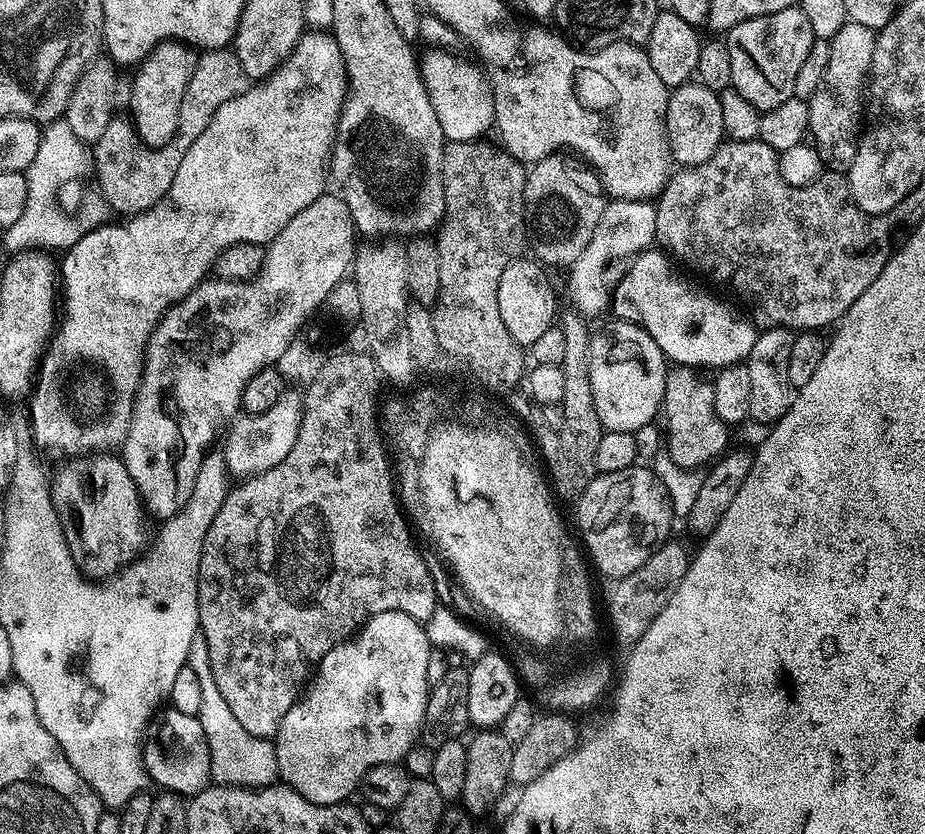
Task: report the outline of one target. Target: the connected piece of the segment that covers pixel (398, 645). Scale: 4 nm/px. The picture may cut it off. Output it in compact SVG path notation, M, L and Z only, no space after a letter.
M390 610L382 614L374 614L355 633L354 638L349 638L342 644L336 644L334 650L323 653L319 657L314 668L314 675L310 683L305 687L301 697L290 710L286 710L286 718L278 726L274 743L276 745L276 761L278 762L278 776L287 787L292 788L302 798L306 798L315 804L342 804L349 799L348 796L360 787L360 781L374 766L383 764L398 764L404 756L417 743L420 730L423 726L423 718L427 710L430 685L426 678L426 662L433 652L433 647L428 643L428 635L424 633L424 624L421 621L410 618L410 614L402 614L398 610Z

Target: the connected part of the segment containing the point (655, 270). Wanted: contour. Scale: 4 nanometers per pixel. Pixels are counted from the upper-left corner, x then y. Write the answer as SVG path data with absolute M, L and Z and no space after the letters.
M649 250L640 253L627 265L624 276L616 283L612 292L610 312L616 320L627 320L629 324L637 324L662 350L662 354L673 365L694 368L697 370L719 370L747 361L750 350L754 350L754 342L758 329L747 315L735 312L728 304L723 304L716 296L695 288L688 280L683 280L675 272L673 261L663 251Z

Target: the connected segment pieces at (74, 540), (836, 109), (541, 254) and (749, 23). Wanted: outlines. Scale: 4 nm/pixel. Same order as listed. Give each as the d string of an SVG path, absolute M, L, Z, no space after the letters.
M108 452L83 454L63 462L65 464L56 473L51 473L50 483L54 510L70 546L70 554L89 580L99 582L115 576L141 555L145 547L146 511L134 478L130 478L123 459Z
M849 20L842 26L842 30L838 30L838 34L834 34L834 38L828 41L828 45L830 46L830 62L826 65L826 74L822 74L822 82L818 82L818 90L814 90L812 97L807 100L810 110L808 130L815 147L820 149L825 169L847 174L854 162L856 145L862 131L862 113L866 108L866 85L872 71L876 32L870 26L862 26L858 22Z
M557 154L548 156L545 160L538 160L527 169L527 174L524 191L524 226L527 235L532 235L531 255L549 269L567 269L575 260L582 258L582 250L590 246L590 238L594 238L594 230L598 230L598 218L602 218L602 210L606 203L602 195L600 177L587 164L568 154Z
M798 6L738 22L738 26L726 33L726 39L730 50L732 87L746 98L746 102L765 113L794 96L794 77L798 75L806 54L810 54L814 39L810 22Z

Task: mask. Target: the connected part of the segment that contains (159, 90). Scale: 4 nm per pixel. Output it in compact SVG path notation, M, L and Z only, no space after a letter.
M166 40L135 69L130 119L147 148L166 146L176 136L182 98L190 86L190 78L194 78L197 63L197 53L189 45L179 40Z

